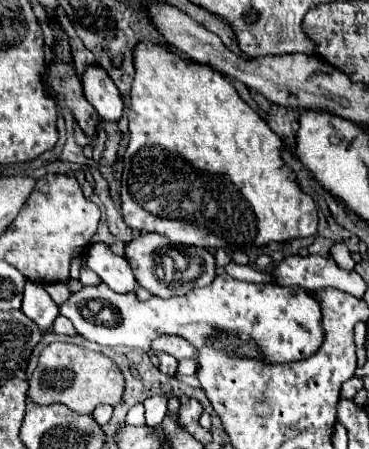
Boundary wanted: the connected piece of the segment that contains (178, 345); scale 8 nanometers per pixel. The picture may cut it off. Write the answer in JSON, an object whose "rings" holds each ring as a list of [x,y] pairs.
{"rings":[[[158,337],[152,343],[154,351],[164,351],[172,357],[176,357],[178,361],[184,357],[196,357],[196,349],[192,345],[188,345],[188,341],[180,339],[180,337]]]}

